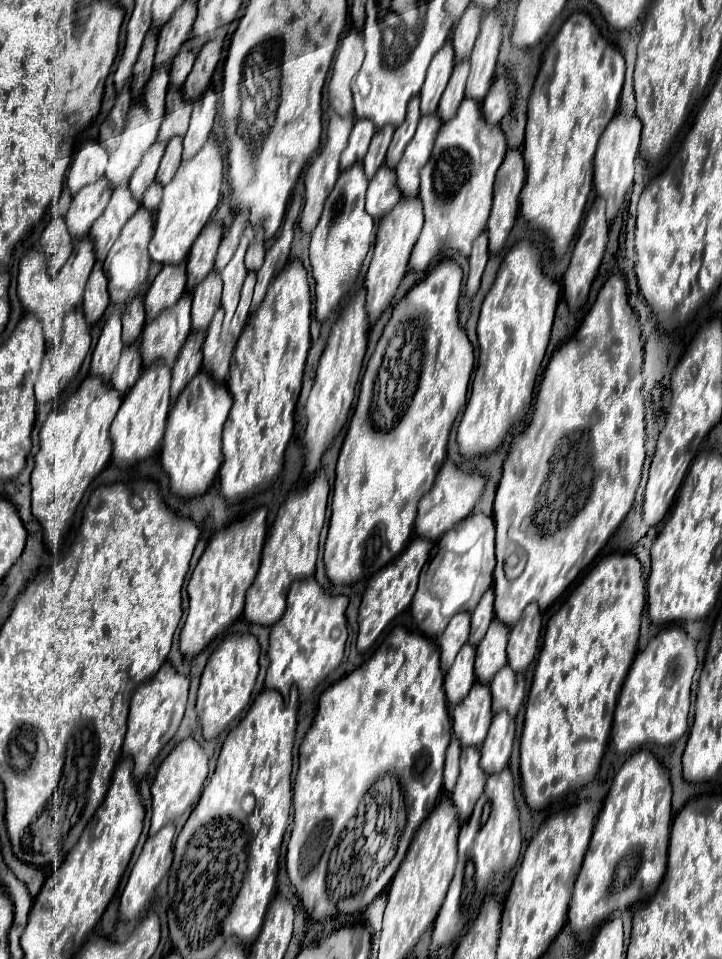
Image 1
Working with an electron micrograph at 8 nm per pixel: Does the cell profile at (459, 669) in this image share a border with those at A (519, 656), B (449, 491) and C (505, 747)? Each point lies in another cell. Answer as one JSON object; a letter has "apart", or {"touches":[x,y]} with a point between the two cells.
{"A":"apart","B":"apart","C":"apart"}

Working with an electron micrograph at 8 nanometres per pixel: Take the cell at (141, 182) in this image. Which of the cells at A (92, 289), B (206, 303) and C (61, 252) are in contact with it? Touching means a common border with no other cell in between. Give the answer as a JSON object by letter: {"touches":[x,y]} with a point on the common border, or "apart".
{"A":"apart","B":"apart","C":"apart"}

